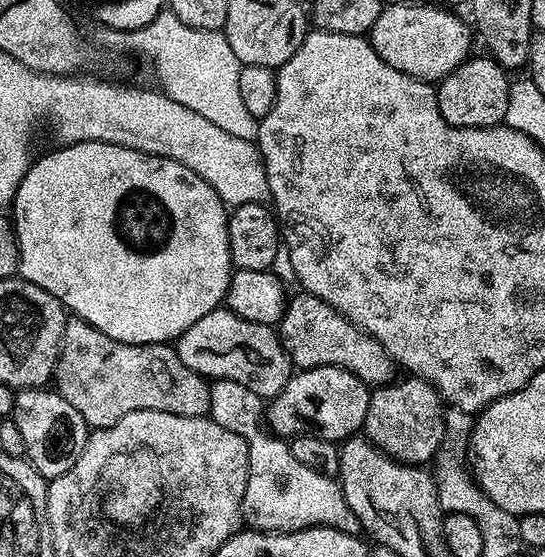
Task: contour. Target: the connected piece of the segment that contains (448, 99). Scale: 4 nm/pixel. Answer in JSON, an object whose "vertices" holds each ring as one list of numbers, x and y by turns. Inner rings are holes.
{"vertices":[[471,55,456,71,437,82,438,110,443,119,452,127,472,127,483,129,505,122,508,111,508,91,511,78,493,57]]}

